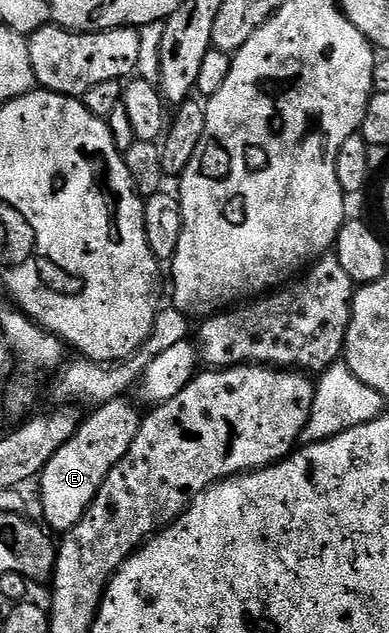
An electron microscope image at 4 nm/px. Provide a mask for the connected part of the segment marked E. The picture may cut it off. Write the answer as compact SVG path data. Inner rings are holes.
M122 396L100 403L94 409L97 411L82 421L75 436L71 436L71 440L67 440L67 444L63 444L63 448L59 448L59 452L55 452L55 456L51 456L51 460L47 460L42 468L39 475L41 514L45 517L44 525L50 531L64 532L75 528L75 524L83 520L87 508L95 500L111 468L115 468L115 464L127 456L127 448L131 448L131 440L135 440L142 419L129 400Z

